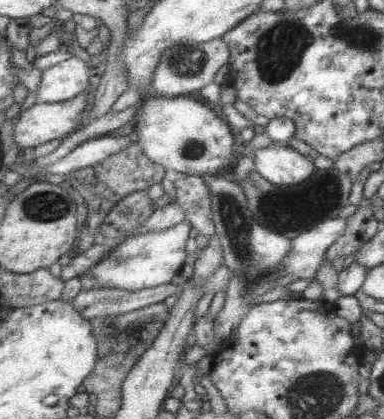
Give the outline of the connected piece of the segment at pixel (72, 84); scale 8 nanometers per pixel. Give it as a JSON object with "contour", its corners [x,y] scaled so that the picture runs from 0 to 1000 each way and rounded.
{"contour":[[[180,134],[115,172],[96,234],[102,243],[159,246],[195,232],[227,208],[232,165],[216,146]]]}

